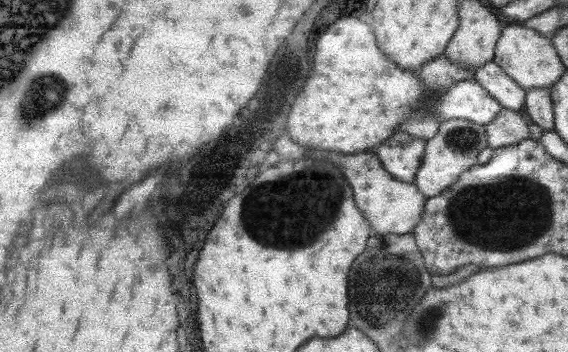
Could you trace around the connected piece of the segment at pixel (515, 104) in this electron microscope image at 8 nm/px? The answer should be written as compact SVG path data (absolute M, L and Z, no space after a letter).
M490 61L479 67L474 80L486 88L503 109L517 111L525 104L528 94L499 64Z

